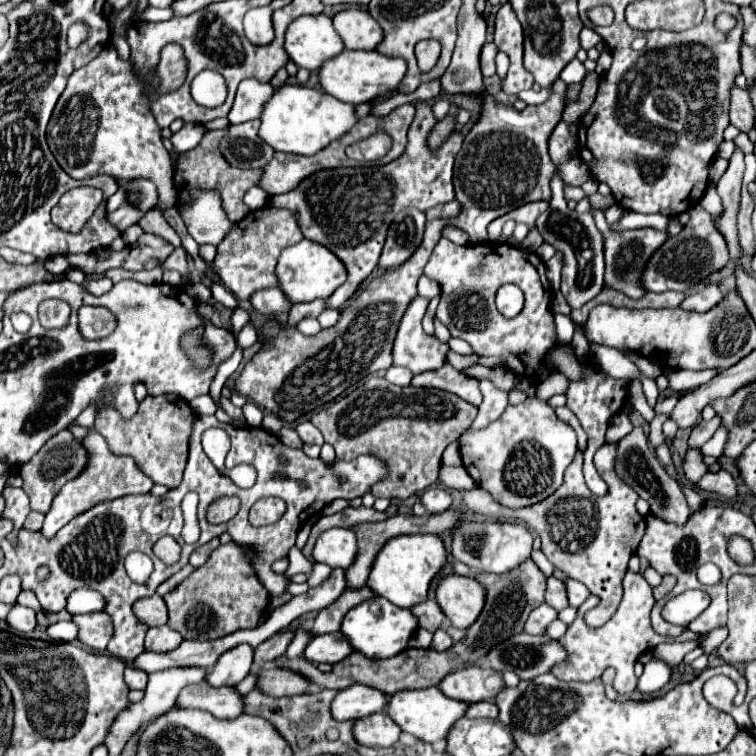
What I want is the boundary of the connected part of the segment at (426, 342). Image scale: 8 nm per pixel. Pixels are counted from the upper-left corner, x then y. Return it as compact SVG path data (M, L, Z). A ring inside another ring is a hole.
M420 295L410 301L404 317L400 319L392 347L394 365L408 367L412 373L442 367L444 355L448 351L446 343L440 343L432 335L426 335L422 329L422 317L426 313L428 303L430 301Z

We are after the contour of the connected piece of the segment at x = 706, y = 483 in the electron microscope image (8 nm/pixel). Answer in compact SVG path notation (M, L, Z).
M720 469L718 473L706 473L696 483L696 489L710 491L710 493L716 493L716 495L722 495L722 497L734 497L736 495L736 483L734 483L732 475L724 469Z

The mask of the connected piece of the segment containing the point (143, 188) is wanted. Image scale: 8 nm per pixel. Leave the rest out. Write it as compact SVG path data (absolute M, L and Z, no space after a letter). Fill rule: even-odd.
M132 179L132 181L118 181L118 187L126 191L126 203L140 209L142 213L148 213L152 209L160 207L158 201L158 189L152 181L144 179Z

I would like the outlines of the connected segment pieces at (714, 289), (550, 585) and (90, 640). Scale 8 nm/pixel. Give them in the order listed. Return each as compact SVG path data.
M706 283L704 289L700 289L694 295L688 295L682 301L682 309L686 311L706 311L712 309L712 305L716 305L722 299L722 293L718 289L718 283Z
M548 577L546 579L546 603L550 607L554 607L556 611L568 607L568 601L566 601L566 587L562 581L558 581L556 577Z
M88 613L88 615L76 615L74 623L80 627L78 641L92 647L98 653L106 653L106 645L112 639L114 625L108 613Z

